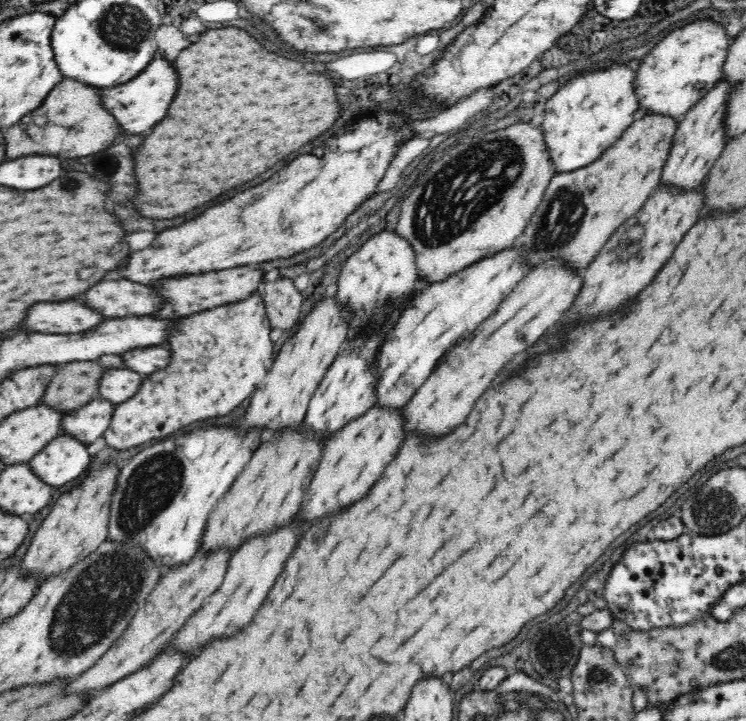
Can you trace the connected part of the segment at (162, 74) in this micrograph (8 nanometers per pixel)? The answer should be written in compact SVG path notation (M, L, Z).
M162 53L146 66L146 70L142 70L138 76L122 86L103 88L101 105L116 118L124 134L142 134L144 130L156 126L166 116L166 110L176 94L176 88L178 88L178 74Z

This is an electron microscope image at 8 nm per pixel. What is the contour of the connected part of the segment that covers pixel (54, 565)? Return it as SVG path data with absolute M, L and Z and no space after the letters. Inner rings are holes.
M108 462L98 470L92 470L76 488L62 494L54 502L52 510L48 512L48 516L32 536L32 542L22 562L22 572L28 577L34 577L38 587L49 576L62 574L79 560L85 559L90 552L94 552L94 548L98 548L98 544L108 539L110 502L112 502L118 474L120 474L120 466Z

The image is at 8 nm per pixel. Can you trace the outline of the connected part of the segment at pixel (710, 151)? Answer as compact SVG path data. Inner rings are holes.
M721 79L706 93L706 96L703 96L682 116L672 138L670 156L662 168L662 176L660 176L662 185L676 187L680 191L703 185L727 143L724 139L726 134L724 120L727 118L728 98L730 98L730 83Z

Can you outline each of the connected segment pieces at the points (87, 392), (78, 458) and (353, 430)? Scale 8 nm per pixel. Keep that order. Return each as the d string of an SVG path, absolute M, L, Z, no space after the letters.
M75 361L57 366L42 402L54 410L69 412L88 404L98 392L98 385L106 368L96 361Z
M58 436L30 460L32 472L50 486L64 486L90 468L86 446L70 436Z
M374 405L343 427L323 444L322 460L318 462L314 478L310 480L300 510L295 516L302 523L304 518L312 522L330 512L338 512L356 500L362 500L362 496L366 496L366 492L382 476L390 460L394 460L400 444L404 442L402 409Z

